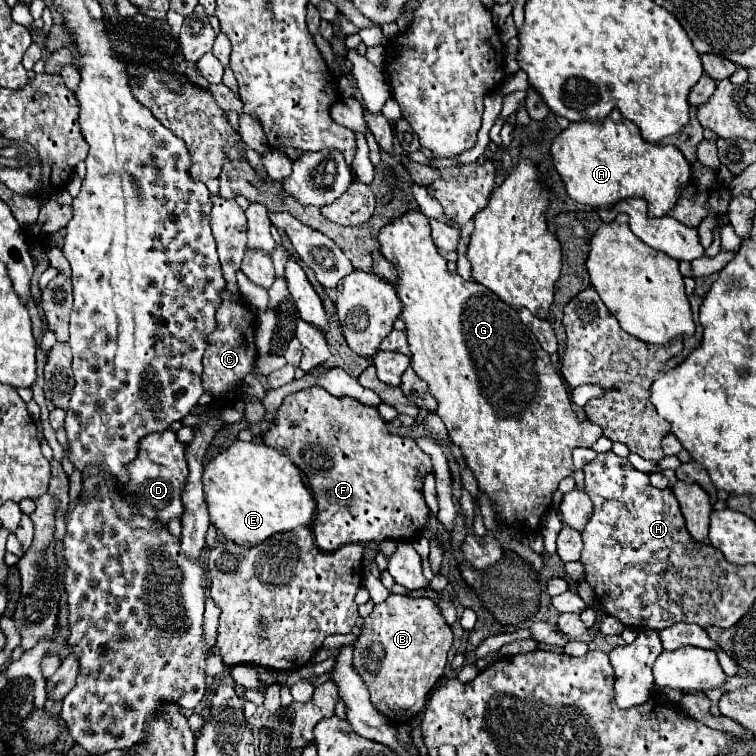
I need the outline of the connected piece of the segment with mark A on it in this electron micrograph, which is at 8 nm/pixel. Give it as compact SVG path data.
M614 110L610 116L598 122L596 120L570 122L570 126L562 130L552 142L550 154L554 160L554 168L560 174L568 196L592 208L610 208L614 202L624 200L624 198L644 198L648 202L650 216L666 216L670 206L674 206L674 202L678 200L680 190L686 186L690 178L690 164L676 146L670 146L670 144L662 146L662 144L646 142L638 126L622 118L618 110Z

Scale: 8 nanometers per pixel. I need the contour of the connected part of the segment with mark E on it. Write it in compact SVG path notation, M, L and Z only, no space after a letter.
M234 442L228 450L212 458L202 474L210 522L230 542L260 544L276 532L294 530L314 520L316 502L300 478L300 470L282 454L266 444Z

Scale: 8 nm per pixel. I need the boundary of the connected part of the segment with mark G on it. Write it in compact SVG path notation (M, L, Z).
M408 212L396 220L392 220L388 226L382 228L380 232L380 250L386 256L386 260L390 260L396 270L398 270L398 298L404 304L402 310L402 320L408 324L408 342L410 342L410 350L412 350L412 368L416 370L416 374L428 382L430 392L434 394L434 398L438 400L438 410L436 414L442 418L450 440L462 450L464 454L464 462L466 466L474 472L476 480L478 480L478 488L480 492L486 492L490 500L494 500L494 510L496 510L496 524L498 528L518 528L522 532L532 532L540 528L540 522L544 518L544 514L550 510L552 506L552 492L558 488L560 480L566 476L574 474L574 464L572 464L572 450L578 446L590 446L592 442L596 442L602 436L602 430L598 430L598 426L590 424L588 420L584 420L582 424L578 422L574 410L572 410L572 402L568 396L568 390L562 382L562 378L556 374L550 356L540 348L536 336L520 322L520 316L514 308L510 308L508 304L504 304L496 294L492 294L486 286L482 284L472 284L460 276L452 276L448 272L446 260L438 254L432 238L430 238L430 224L428 218L422 212Z

